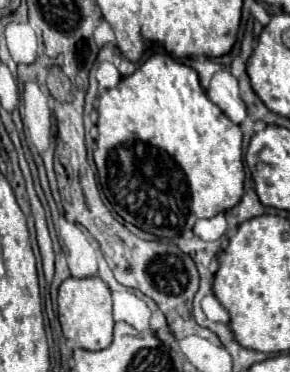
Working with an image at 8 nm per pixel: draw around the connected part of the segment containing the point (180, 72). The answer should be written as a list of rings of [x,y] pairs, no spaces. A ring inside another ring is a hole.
[[[153,54],[149,56],[131,76],[121,78],[121,82],[115,88],[109,88],[105,92],[101,92],[99,96],[99,104],[97,104],[97,148],[93,152],[93,160],[97,166],[97,174],[99,174],[99,182],[103,188],[103,194],[107,196],[107,200],[111,202],[113,210],[129,224],[135,224],[137,228],[151,232],[159,238],[175,238],[177,234],[181,234],[185,228],[193,228],[193,224],[199,218],[211,218],[219,212],[225,212],[229,208],[233,208],[235,204],[239,204],[241,196],[243,196],[243,180],[245,180],[245,172],[243,172],[243,136],[241,136],[241,128],[237,124],[233,124],[219,106],[215,106],[207,94],[203,92],[197,72],[177,60],[173,60],[169,54]]]

